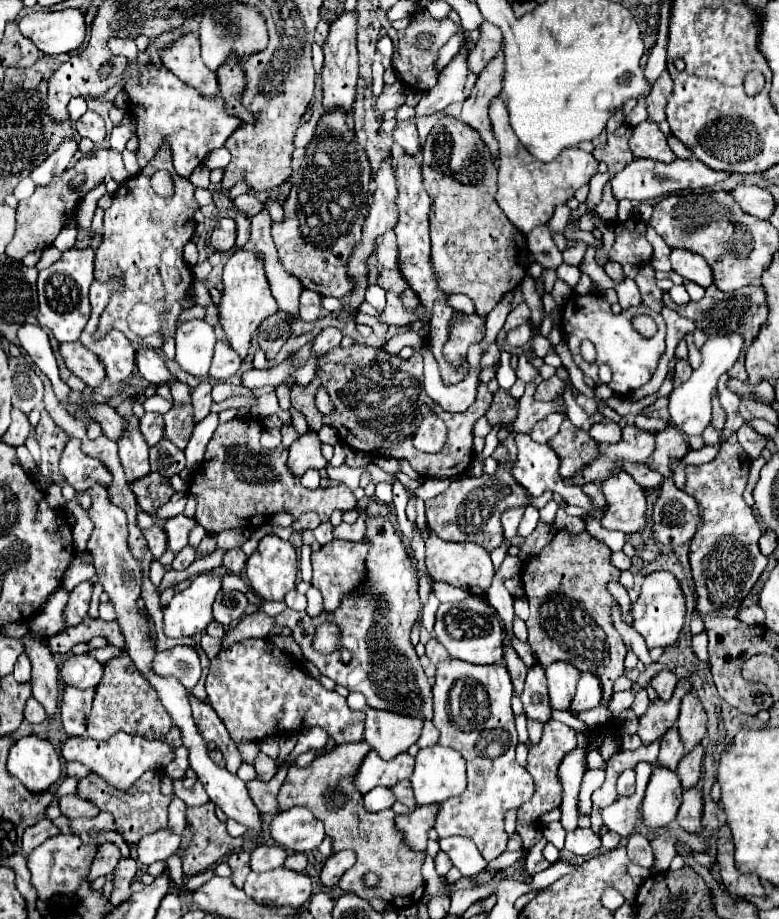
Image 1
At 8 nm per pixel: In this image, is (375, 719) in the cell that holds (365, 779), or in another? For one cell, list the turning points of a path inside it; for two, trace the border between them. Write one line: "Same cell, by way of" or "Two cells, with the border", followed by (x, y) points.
Two cells, with the border (373, 749), (384, 760), (392, 760), (392, 758), (395, 758), (396, 756), (398, 756), (398, 754), (403, 754), (404, 752), (407, 752)

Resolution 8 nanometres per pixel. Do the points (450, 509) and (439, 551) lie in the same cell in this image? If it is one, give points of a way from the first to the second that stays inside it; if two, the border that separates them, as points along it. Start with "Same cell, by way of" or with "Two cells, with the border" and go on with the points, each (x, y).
Two cells, with the border (427, 527), (435, 537), (441, 538), (443, 541), (471, 542), (482, 546), (482, 548), (485, 548), (490, 553)

